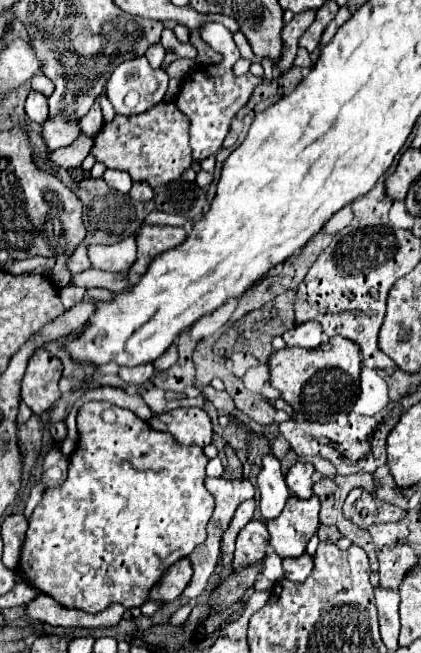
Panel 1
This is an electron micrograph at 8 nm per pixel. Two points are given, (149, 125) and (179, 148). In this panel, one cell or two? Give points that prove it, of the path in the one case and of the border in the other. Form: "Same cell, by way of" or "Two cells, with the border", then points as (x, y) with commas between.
Same cell, by way of (151, 147)

